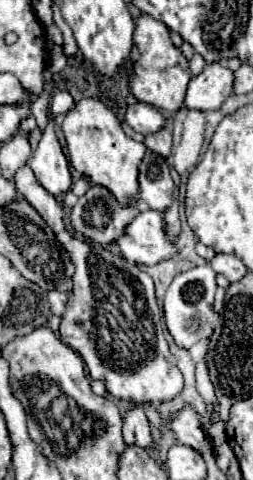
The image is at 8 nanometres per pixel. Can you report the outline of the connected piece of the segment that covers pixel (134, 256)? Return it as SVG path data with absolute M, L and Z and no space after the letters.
M141 211L117 239L123 257L135 265L155 265L171 259L177 249L163 231L163 217L159 211Z

